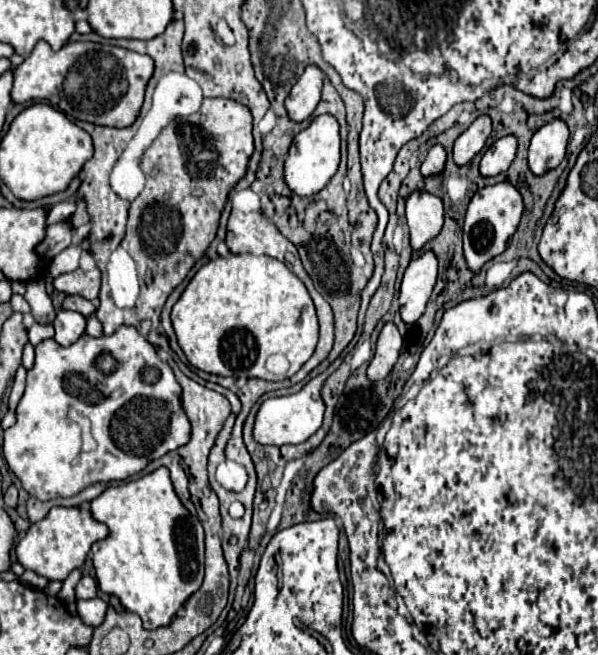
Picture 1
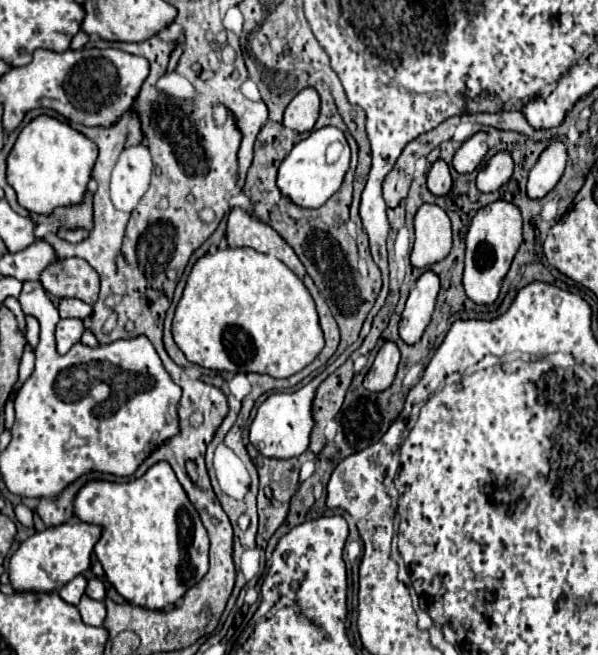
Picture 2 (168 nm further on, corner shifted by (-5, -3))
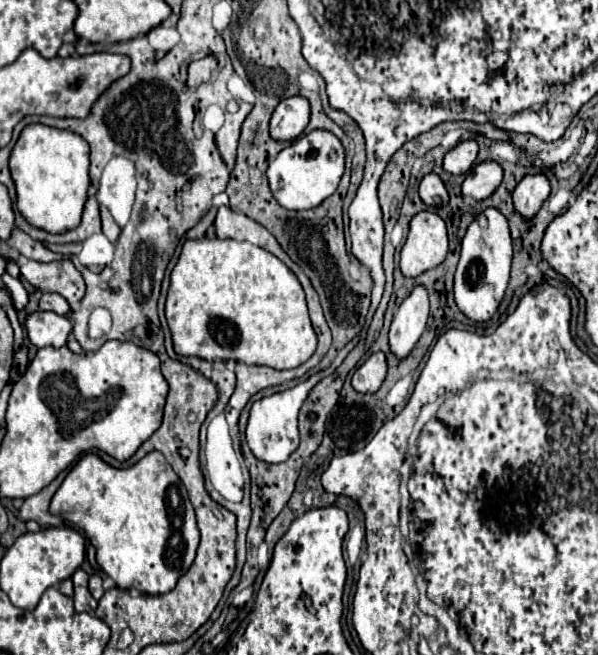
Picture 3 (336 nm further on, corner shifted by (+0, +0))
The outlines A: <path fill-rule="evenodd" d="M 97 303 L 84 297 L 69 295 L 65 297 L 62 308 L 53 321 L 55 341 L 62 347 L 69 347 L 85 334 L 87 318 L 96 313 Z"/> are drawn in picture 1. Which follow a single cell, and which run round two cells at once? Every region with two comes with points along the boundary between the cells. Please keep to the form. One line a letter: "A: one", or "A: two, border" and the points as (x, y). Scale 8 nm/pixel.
A: two, border (62, 308), (76, 310), (86, 318)

